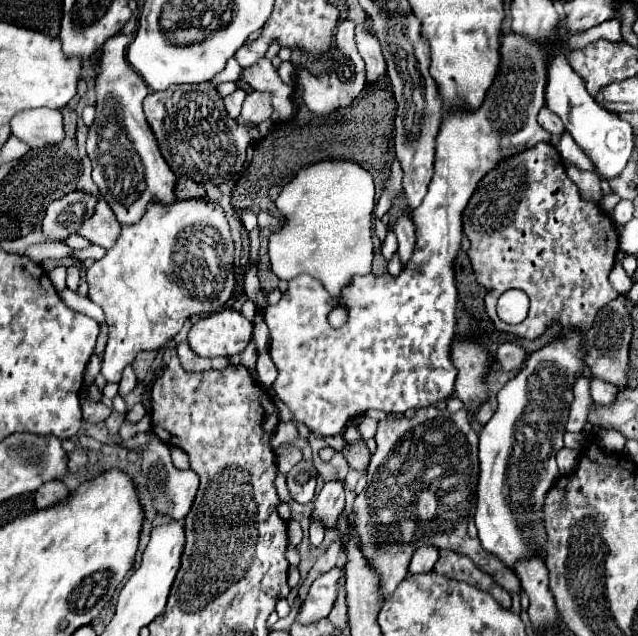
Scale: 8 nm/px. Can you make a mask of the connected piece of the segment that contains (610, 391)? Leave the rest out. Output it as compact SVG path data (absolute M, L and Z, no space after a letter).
M598 378L592 380L592 388L590 390L592 390L592 398L594 398L594 402L598 406L610 406L616 400L616 394L618 394L616 386L610 386L608 382L598 380Z

